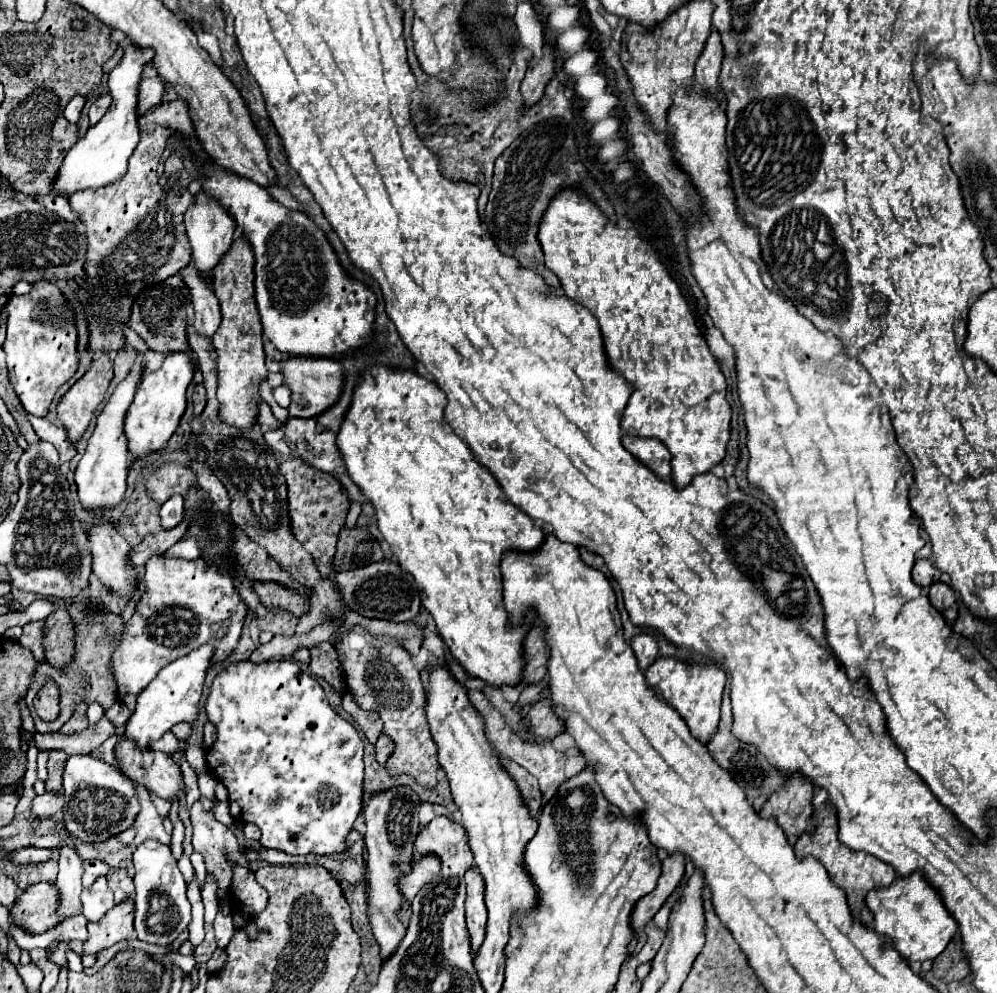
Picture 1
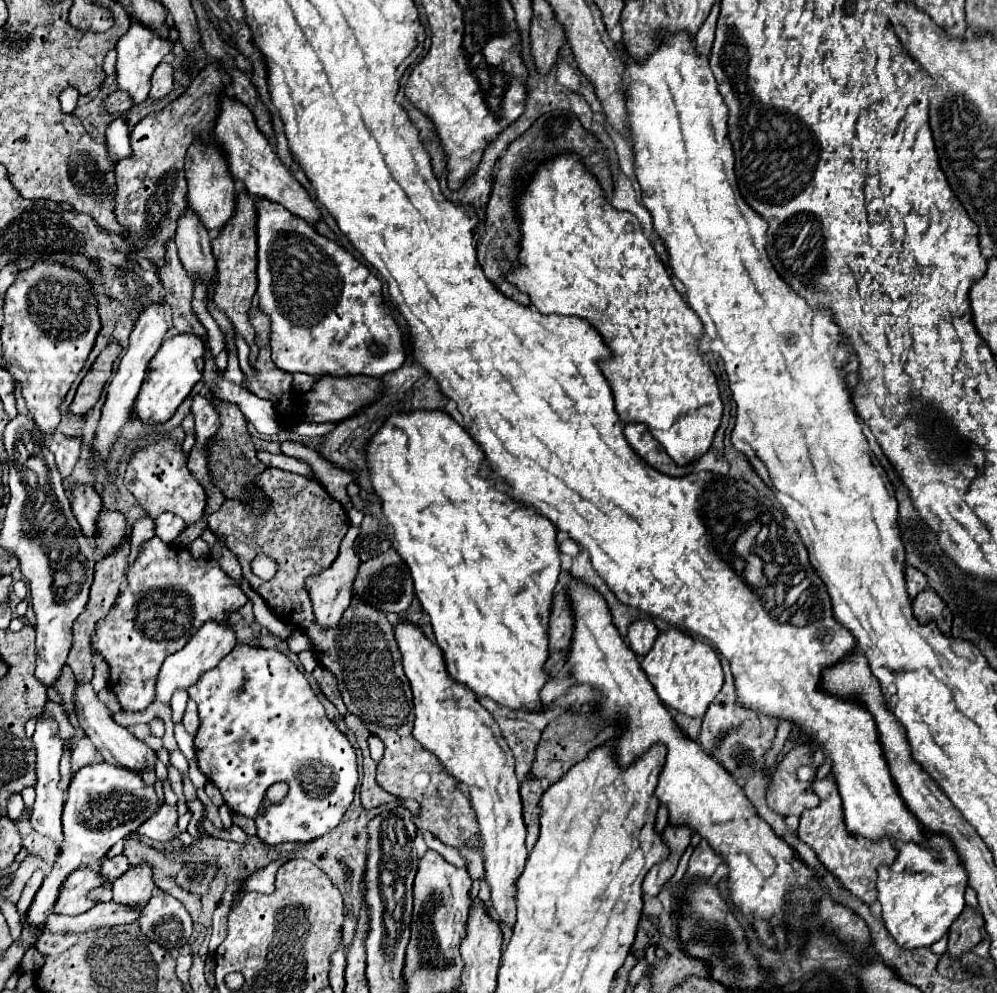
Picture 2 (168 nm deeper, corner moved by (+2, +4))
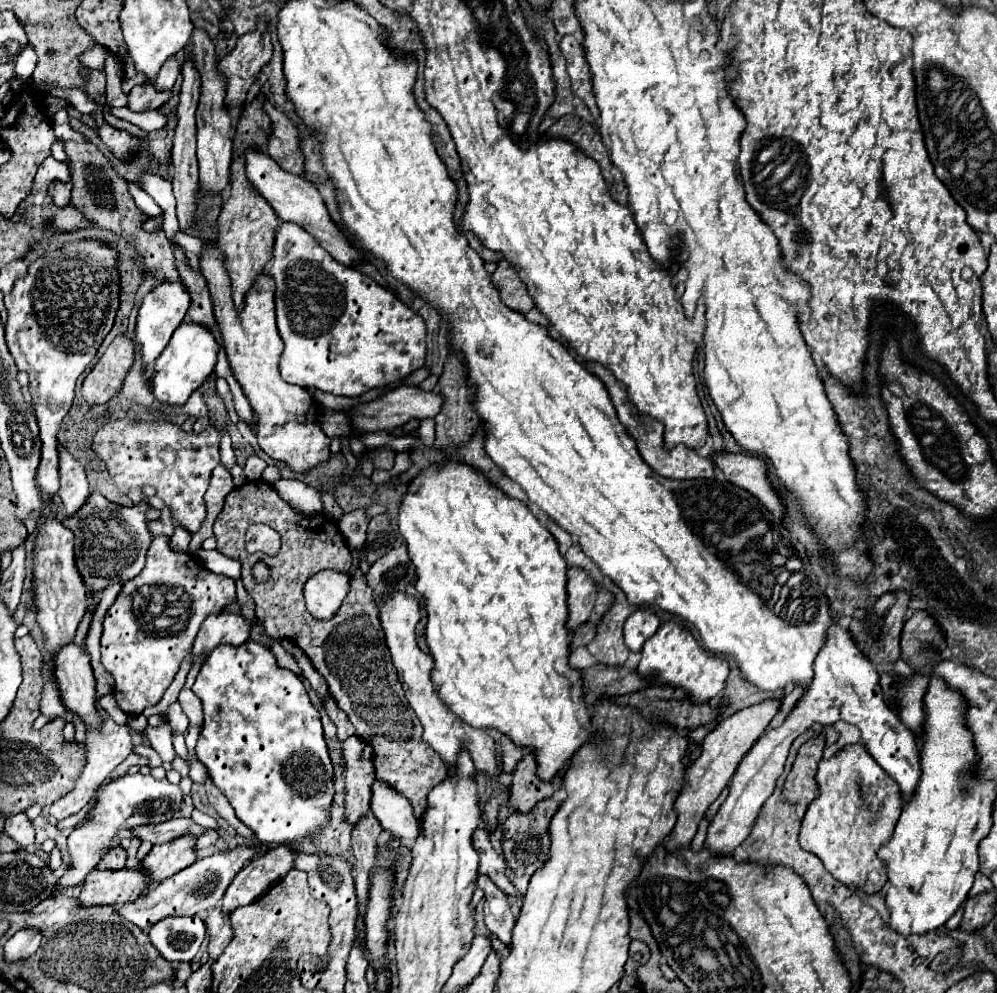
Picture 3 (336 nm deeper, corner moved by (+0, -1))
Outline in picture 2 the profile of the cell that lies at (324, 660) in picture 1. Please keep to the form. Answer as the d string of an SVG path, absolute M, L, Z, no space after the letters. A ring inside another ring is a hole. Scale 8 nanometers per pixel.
M321 665L315 667L313 677L317 679L321 693L323 693L323 695L337 707L339 715L345 717L347 711L345 711L345 705L343 705L343 701L341 701L341 693L339 693L339 689L337 689L337 679L335 679L327 669L321 669Z

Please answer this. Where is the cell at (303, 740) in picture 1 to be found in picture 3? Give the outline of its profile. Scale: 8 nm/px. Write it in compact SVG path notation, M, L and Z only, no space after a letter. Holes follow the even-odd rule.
M247 640L241 646L215 648L203 662L191 690L201 698L205 714L195 754L205 764L213 784L233 806L237 818L255 832L257 840L277 846L295 844L327 828L335 796L333 764L319 712L311 704L301 678L277 666L277 658L269 648Z

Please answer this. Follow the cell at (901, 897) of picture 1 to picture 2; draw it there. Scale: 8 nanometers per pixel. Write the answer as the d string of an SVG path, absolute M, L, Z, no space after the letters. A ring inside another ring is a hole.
M925 829L925 835L929 835L929 847L903 843L893 865L881 865L877 869L877 899L883 907L885 927L897 945L905 949L931 947L947 933L965 907L963 893L967 887L967 875L961 871L953 847L949 847L947 839L933 835L929 829Z

